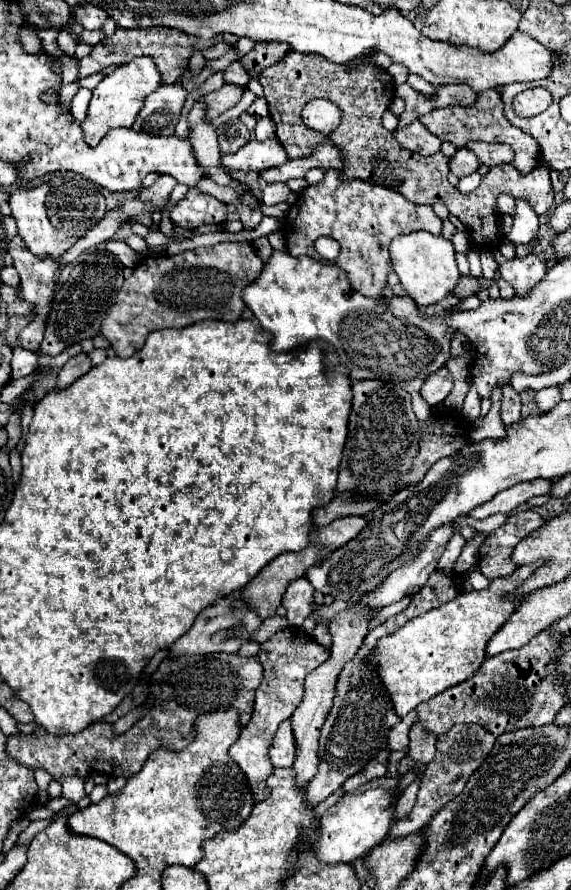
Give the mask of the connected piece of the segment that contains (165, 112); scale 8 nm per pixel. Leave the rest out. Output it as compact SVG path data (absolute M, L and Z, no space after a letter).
M182 83L160 85L160 89L156 89L144 103L132 129L148 135L174 135L186 95L188 91Z

